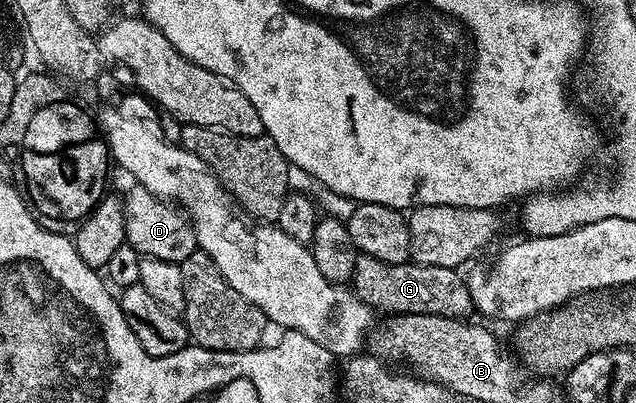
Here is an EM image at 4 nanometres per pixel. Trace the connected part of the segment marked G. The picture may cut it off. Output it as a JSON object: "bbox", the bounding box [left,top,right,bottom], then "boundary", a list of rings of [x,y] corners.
{"bbox":[352,254,474,319],"boundary":[[[359,254],[352,279],[353,293],[361,302],[375,311],[387,310],[390,316],[399,314],[427,314],[428,316],[444,316],[445,318],[465,319],[466,313],[474,310],[472,296],[466,287],[465,277],[455,268],[436,268],[425,266],[413,260],[404,264],[384,264],[384,260],[376,260],[367,254]]]}

